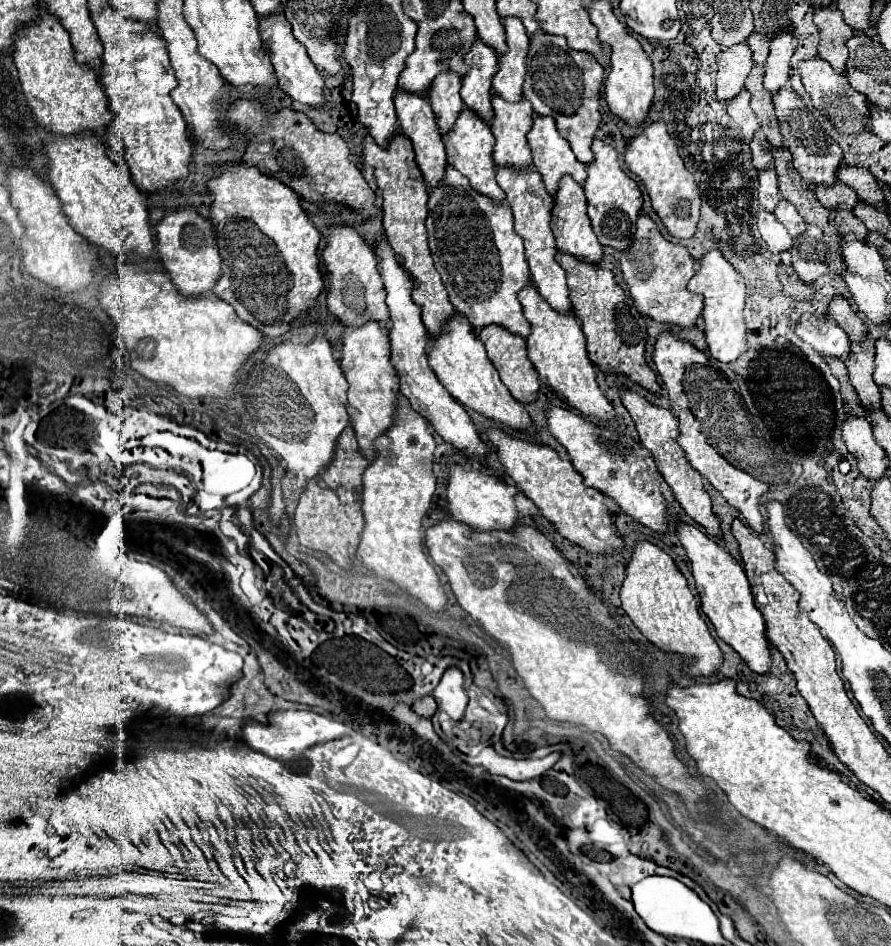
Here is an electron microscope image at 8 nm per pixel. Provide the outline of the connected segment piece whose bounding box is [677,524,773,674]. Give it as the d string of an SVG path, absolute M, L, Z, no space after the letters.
M679 524L677 530L679 530L679 542L687 552L687 558L691 560L691 570L701 598L701 610L713 622L717 636L731 648L735 648L737 654L747 662L747 666L753 672L767 674L773 664L769 650L771 644L765 634L765 618L753 604L751 586L747 582L743 566L699 528Z

